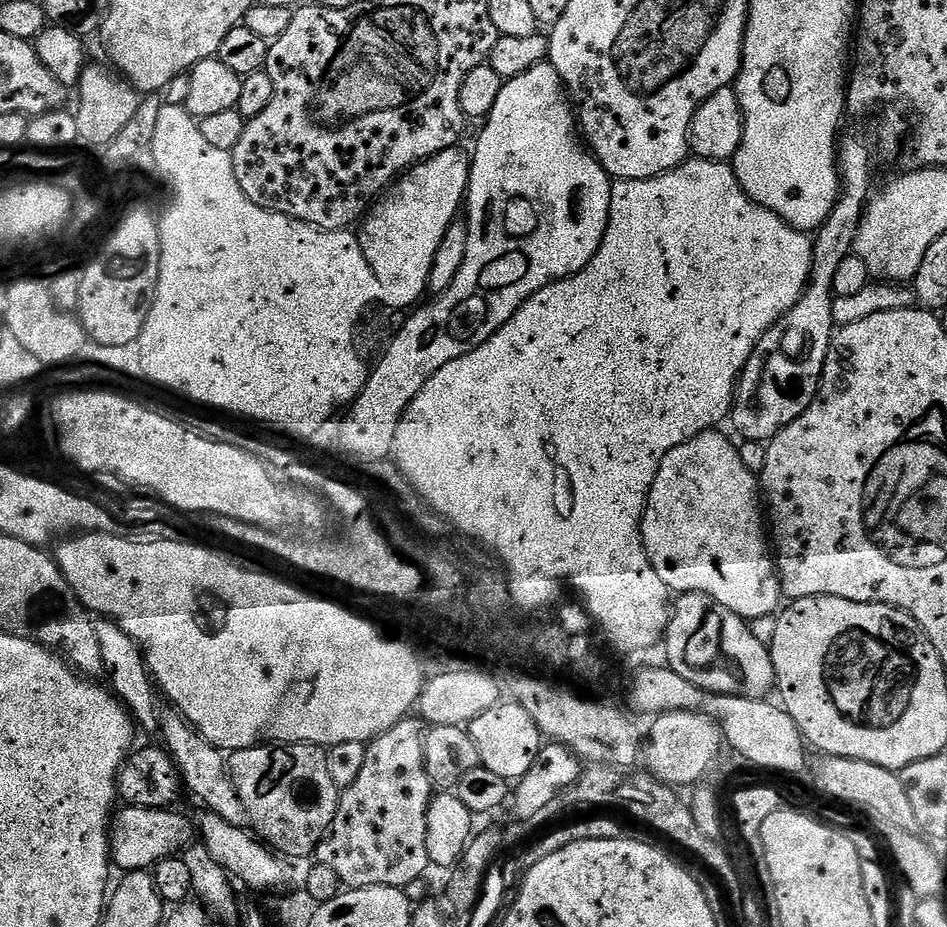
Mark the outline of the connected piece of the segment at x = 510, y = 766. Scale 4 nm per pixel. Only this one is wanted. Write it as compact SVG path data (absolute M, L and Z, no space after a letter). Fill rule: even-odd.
M501 702L496 704L486 714L478 714L472 723L467 725L470 738L478 746L478 758L486 770L506 778L509 782L515 782L524 777L534 766L534 758L538 758L542 747L540 727L522 710L522 706L516 703Z

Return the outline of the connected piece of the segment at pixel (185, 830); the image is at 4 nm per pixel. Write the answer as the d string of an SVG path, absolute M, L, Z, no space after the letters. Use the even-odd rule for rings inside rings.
M124 806L115 813L110 829L112 842L111 863L121 869L121 873L143 872L151 869L159 860L171 860L177 854L183 853L184 849L194 840L194 824L191 819L187 820L180 810L169 810L166 808L138 808L135 806Z

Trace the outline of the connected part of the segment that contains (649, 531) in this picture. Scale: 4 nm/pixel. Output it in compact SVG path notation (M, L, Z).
M720 430L698 434L694 438L690 438L690 442L682 442L682 446L674 446L674 450L670 450L670 454L666 454L666 458L662 458L662 466L658 466L654 486L648 495L648 505L644 511L644 520L640 524L640 533L644 539L646 554L654 566L654 570L658 570L658 578L662 578L662 582L666 582L669 593L701 592L712 596L714 602L722 602L722 606L726 606L726 610L734 610L734 614L738 614L743 620L749 622L755 622L763 616L772 616L781 607L780 574L776 571L776 561L770 551L769 537L766 535L766 520L762 515L762 485L757 473L746 470L740 457L739 447L735 443L732 445L720 433Z

